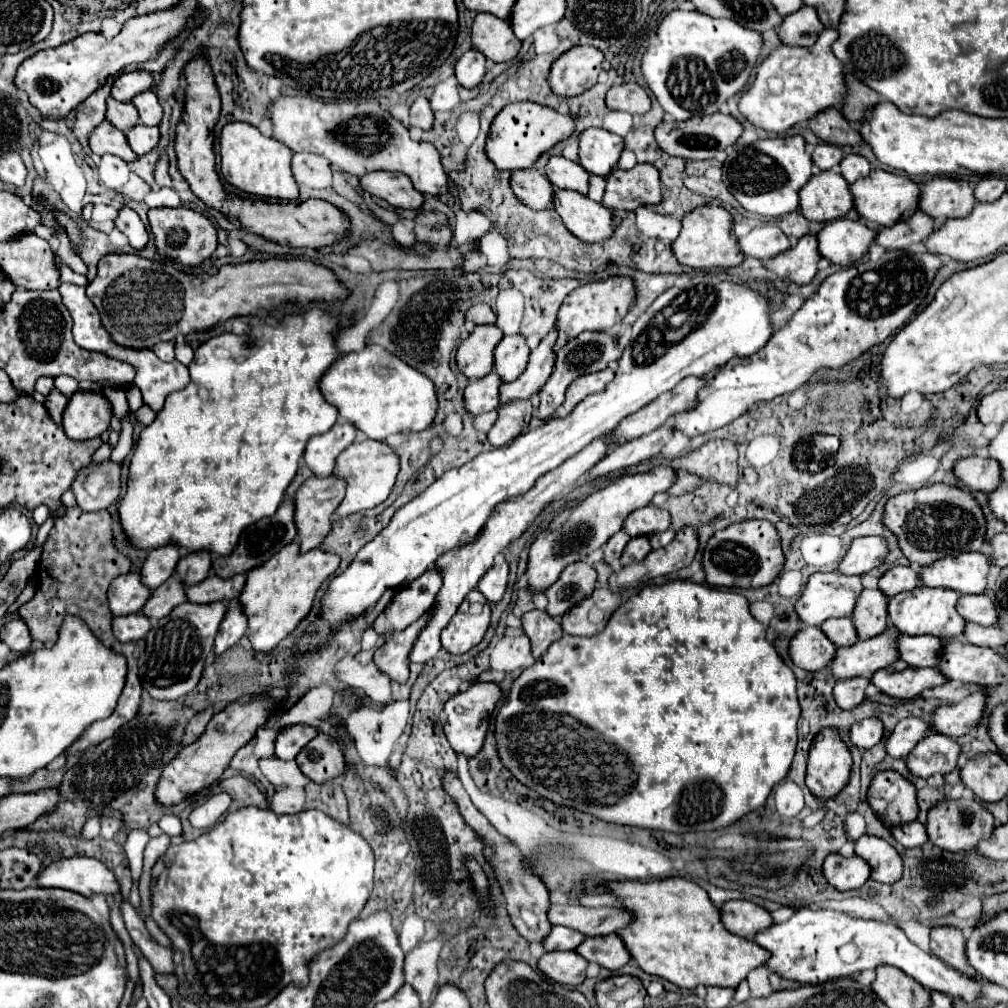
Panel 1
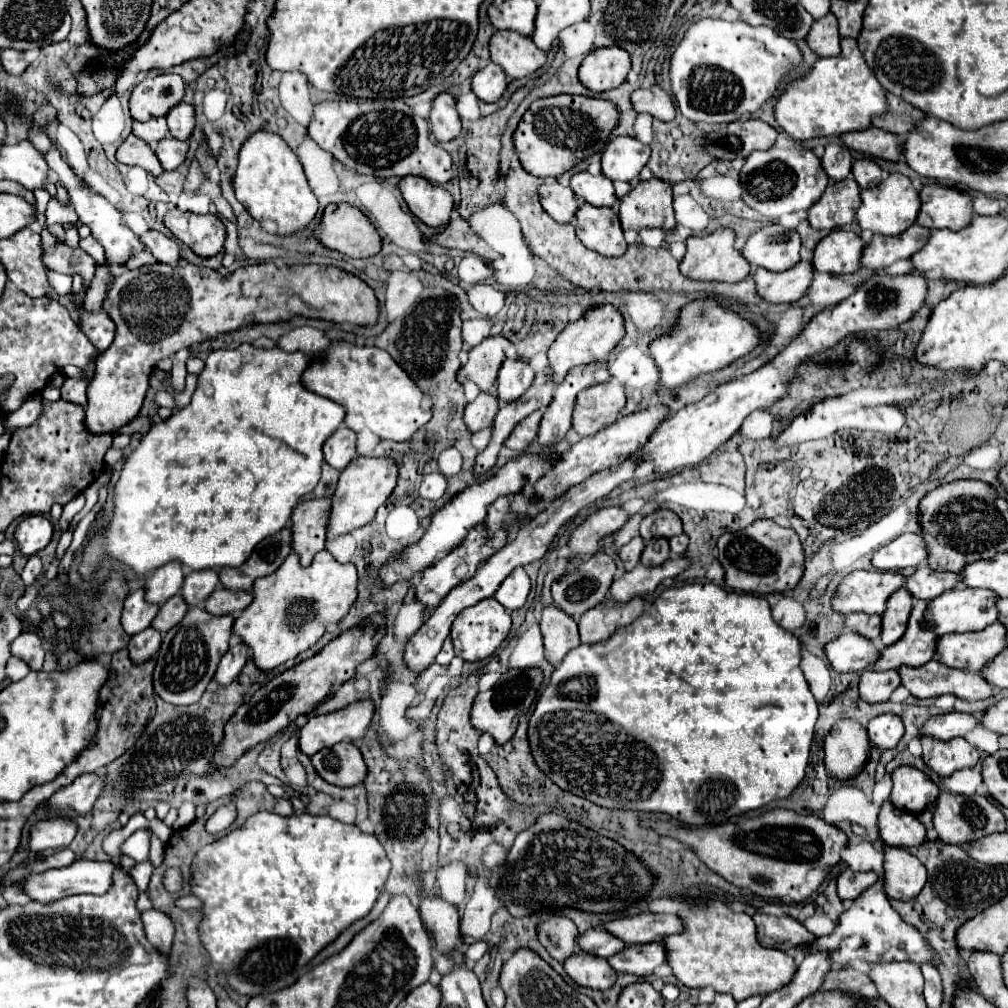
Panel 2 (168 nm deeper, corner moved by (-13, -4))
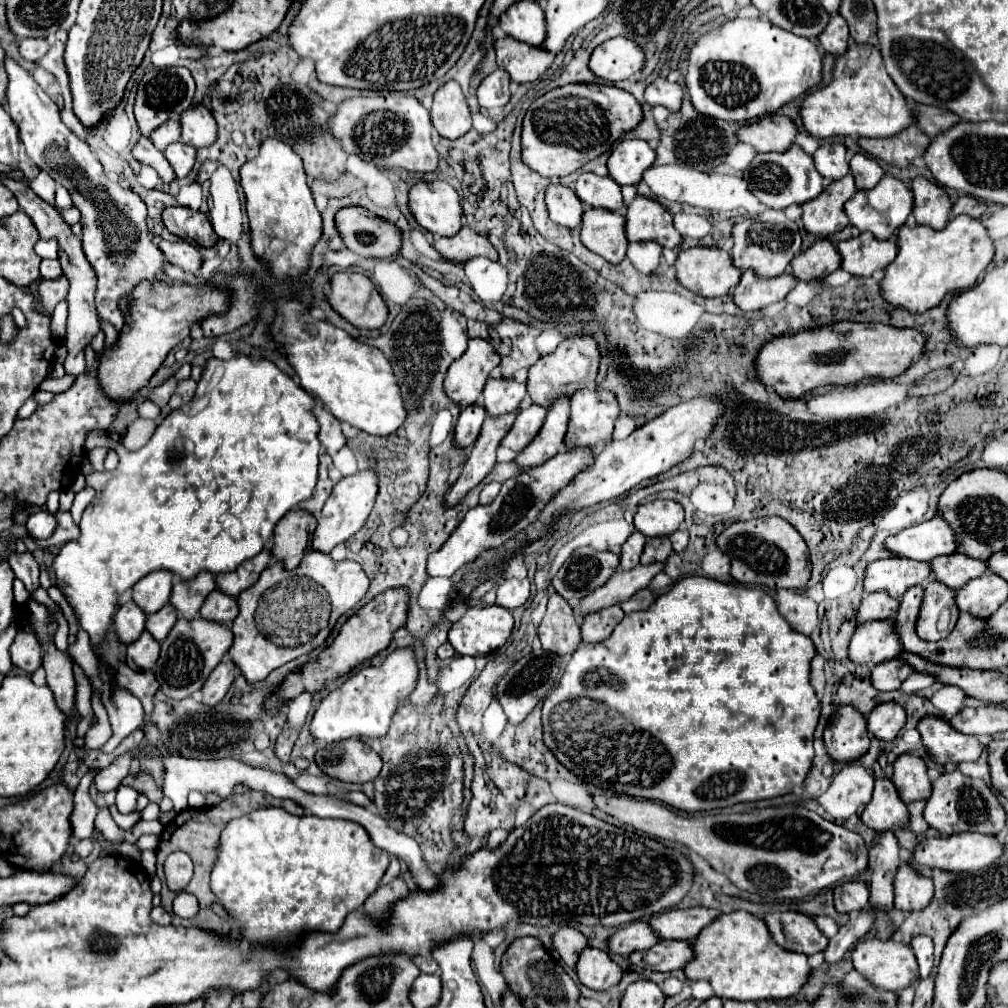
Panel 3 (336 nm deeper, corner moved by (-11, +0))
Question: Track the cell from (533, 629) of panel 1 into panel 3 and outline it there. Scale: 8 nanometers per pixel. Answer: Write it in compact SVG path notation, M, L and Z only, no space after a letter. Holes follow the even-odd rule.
M558 593L550 595L546 615L538 627L542 649L556 655L570 655L582 643L580 625L572 613L572 607Z

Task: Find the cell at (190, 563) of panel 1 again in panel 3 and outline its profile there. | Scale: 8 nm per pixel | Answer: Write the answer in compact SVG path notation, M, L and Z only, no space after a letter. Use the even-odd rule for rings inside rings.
M200 573L196 581L178 581L172 587L170 603L180 611L182 617L194 619L198 617L198 611L208 597L210 591L216 589L216 581L212 573Z

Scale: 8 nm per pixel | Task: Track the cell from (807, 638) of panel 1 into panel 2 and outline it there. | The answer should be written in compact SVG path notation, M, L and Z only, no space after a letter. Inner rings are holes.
M844 631L836 641L826 645L826 657L834 671L854 673L872 667L880 657L880 649L872 643L872 639Z

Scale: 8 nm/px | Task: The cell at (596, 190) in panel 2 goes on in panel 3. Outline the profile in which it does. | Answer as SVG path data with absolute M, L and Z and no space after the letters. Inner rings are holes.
M582 173L576 181L576 195L588 207L604 207L610 211L618 211L622 207L620 185L612 177Z

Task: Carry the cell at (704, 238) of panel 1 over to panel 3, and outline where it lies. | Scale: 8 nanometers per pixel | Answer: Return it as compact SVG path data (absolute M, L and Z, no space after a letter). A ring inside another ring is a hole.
M690 247L678 253L676 279L696 295L722 297L742 277L728 251L720 247Z

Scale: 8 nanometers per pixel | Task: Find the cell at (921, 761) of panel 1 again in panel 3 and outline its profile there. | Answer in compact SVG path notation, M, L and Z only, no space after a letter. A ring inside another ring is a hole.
M924 717L918 723L918 731L930 757L940 765L976 761L982 753L982 747L976 737L952 729L946 719Z

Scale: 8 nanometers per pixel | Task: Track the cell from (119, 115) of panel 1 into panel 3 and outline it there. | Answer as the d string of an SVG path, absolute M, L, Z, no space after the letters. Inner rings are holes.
M178 119L166 121L164 125L160 125L160 129L154 129L154 131L152 131L150 141L152 141L152 143L156 145L156 149L160 149L160 151L164 151L170 143L180 141L180 121L178 121Z

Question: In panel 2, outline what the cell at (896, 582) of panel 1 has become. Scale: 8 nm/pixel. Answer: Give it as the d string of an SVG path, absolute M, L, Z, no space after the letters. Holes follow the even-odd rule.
M930 567L918 569L914 575L908 577L906 587L910 589L910 593L918 599L934 599L938 595L942 595L948 589L954 589L960 585L960 577L958 573L952 571L934 571Z

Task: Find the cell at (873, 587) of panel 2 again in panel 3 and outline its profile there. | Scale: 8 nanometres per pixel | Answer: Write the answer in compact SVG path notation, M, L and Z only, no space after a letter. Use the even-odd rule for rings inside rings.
M890 557L872 561L864 571L864 591L886 591L890 597L900 599L908 587L924 583L932 575L930 563Z

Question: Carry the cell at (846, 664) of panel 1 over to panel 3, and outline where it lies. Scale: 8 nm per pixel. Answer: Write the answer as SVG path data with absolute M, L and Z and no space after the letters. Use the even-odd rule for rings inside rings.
M930 579L924 591L924 601L916 621L916 635L924 641L940 641L950 635L958 621L954 589Z

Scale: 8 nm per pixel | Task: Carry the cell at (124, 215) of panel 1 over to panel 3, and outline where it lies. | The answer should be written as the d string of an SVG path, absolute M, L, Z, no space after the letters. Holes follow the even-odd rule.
M160 239L158 241L158 247L160 251L164 253L164 257L172 263L172 265L178 265L180 269L184 271L190 271L194 275L200 275L200 255L196 251L196 247L188 241L164 241Z

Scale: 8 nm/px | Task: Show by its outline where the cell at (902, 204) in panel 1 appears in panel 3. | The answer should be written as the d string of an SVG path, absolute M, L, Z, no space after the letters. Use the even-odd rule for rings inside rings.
M884 175L874 189L856 191L856 195L846 203L844 211L846 211L848 219L850 219L850 223L858 231L870 231L878 239L890 239L896 233L896 229L904 225L904 221L912 213L912 209L914 209L912 189L904 181Z

